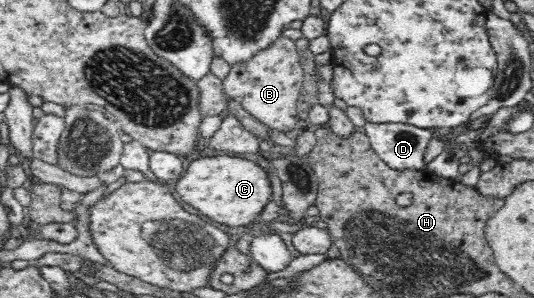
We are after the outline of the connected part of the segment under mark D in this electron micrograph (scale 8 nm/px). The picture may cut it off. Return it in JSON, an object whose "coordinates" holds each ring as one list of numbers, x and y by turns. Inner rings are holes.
{"coordinates":[[367,121,361,129,368,137,376,155,394,171,414,171,415,173,427,170,424,162,424,151,432,133,427,129,409,126,406,123,372,123]]}

